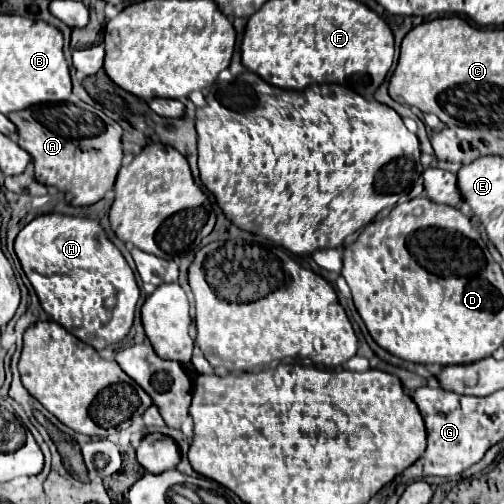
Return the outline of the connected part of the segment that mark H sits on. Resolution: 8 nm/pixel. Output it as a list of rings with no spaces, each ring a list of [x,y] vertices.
[[[62,213],[38,215],[16,235],[14,251],[42,309],[68,333],[96,351],[102,351],[128,335],[140,289],[124,255],[106,239],[100,223]]]

